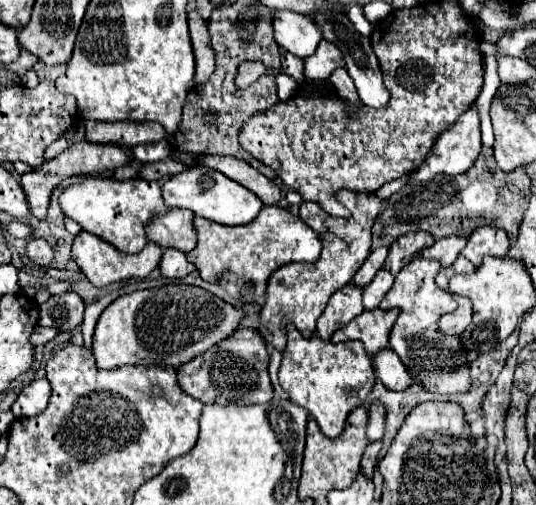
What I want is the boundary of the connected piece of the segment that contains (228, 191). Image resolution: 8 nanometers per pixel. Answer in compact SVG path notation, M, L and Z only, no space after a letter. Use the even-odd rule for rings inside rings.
M191 166L191 168L183 170L181 174L171 176L163 184L163 200L171 208L177 208L177 206L189 208L197 216L213 220L217 224L225 224L225 226L249 224L259 214L259 208L261 208L259 198L251 190L247 190L239 182L227 178L225 174L221 174L209 166Z

